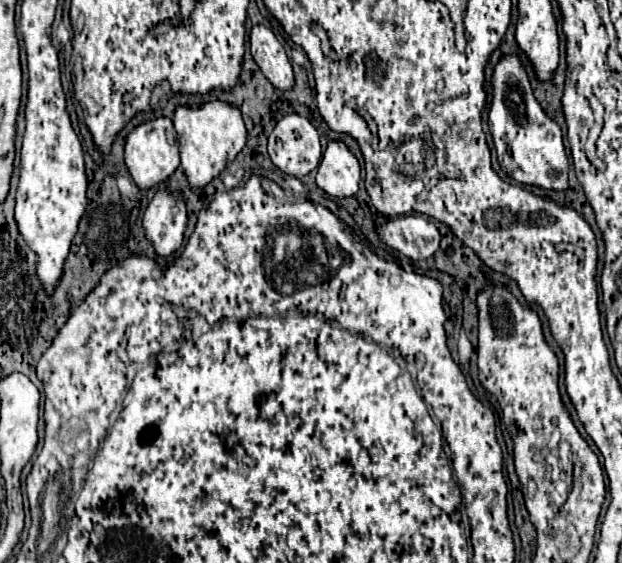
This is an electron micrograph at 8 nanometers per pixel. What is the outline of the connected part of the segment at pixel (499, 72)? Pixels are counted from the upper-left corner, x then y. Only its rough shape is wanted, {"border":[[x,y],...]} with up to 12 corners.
{"border":[[518,54],[494,66],[488,126],[516,182],[568,186],[562,130]]}

